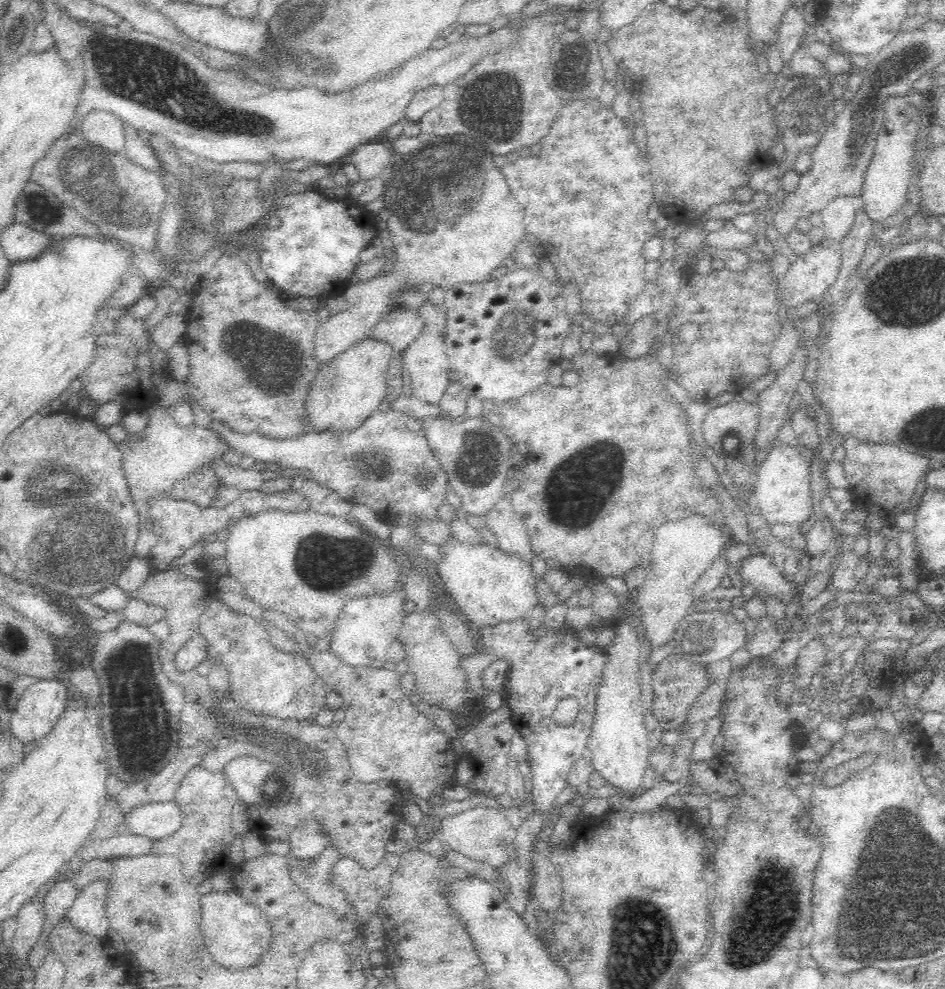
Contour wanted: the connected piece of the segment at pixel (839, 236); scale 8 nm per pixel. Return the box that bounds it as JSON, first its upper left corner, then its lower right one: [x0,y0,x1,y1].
[822,196,856,242]

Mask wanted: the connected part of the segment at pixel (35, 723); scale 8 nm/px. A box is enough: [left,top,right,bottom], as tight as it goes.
[12,680,68,740]

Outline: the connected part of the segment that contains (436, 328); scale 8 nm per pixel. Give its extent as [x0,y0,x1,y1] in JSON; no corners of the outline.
[403,296,454,404]

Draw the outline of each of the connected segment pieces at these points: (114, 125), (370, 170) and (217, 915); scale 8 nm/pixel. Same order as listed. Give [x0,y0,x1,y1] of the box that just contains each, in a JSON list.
[[80,110,125,155],[350,139,394,182],[200,890,270,966]]

